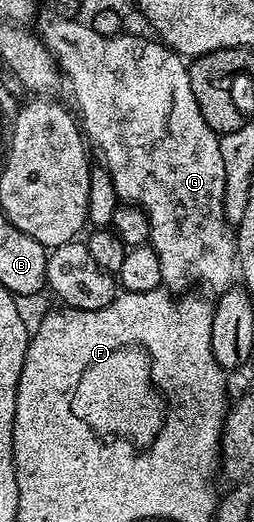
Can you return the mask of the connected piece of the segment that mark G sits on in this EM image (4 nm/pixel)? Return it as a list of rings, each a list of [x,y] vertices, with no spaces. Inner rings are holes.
[[[59,17],[56,21],[47,21],[41,28],[41,36],[43,38],[44,45],[47,46],[51,51],[52,57],[57,62],[57,68],[61,74],[62,80],[67,81],[67,89],[71,92],[70,104],[73,106],[74,112],[77,114],[77,120],[81,126],[81,132],[85,138],[86,144],[89,146],[90,152],[93,154],[94,160],[107,172],[109,179],[113,181],[113,187],[115,188],[115,194],[119,197],[120,202],[136,205],[139,209],[142,209],[143,214],[149,219],[149,227],[151,228],[151,239],[149,245],[155,249],[157,259],[160,260],[161,267],[161,281],[164,286],[172,294],[183,295],[191,289],[194,285],[208,285],[209,288],[215,289],[214,291],[222,291],[224,289],[232,288],[233,281],[231,276],[234,278],[237,273],[237,258],[235,256],[235,235],[233,232],[232,222],[227,220],[225,215],[225,207],[223,206],[223,196],[225,195],[225,159],[221,159],[221,147],[219,146],[220,134],[215,133],[210,127],[209,123],[205,123],[205,119],[201,115],[201,107],[197,107],[197,99],[193,99],[193,87],[189,87],[189,65],[184,58],[180,57],[178,53],[173,52],[172,49],[168,49],[166,45],[160,43],[158,40],[150,39],[148,36],[130,36],[130,35],[116,35],[113,37],[106,37],[101,35],[97,31],[93,31],[90,24],[84,23],[78,19],[72,19],[72,21],[66,21],[65,18]]]

